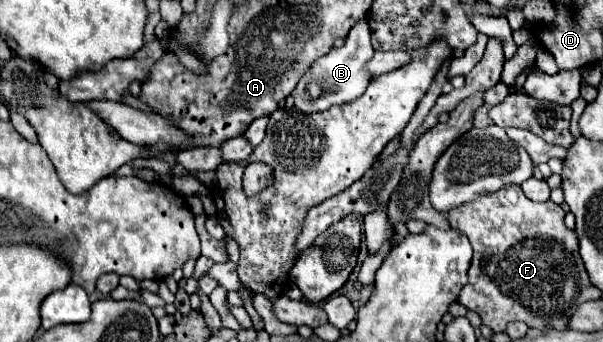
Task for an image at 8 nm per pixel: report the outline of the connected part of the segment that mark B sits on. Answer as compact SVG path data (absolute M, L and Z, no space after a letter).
M361 17L353 29L349 31L345 45L341 49L331 49L329 55L317 59L313 67L301 77L297 87L293 89L293 101L295 107L303 113L319 113L329 109L331 105L343 105L345 101L357 99L361 93L365 93L371 75L363 69L363 63L373 57L375 49L371 47L371 37L369 37L369 23L365 17Z

